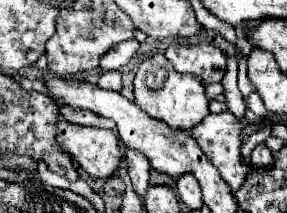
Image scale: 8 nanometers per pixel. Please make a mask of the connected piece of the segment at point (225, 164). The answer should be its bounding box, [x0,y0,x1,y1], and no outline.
[193,111,269,193]

